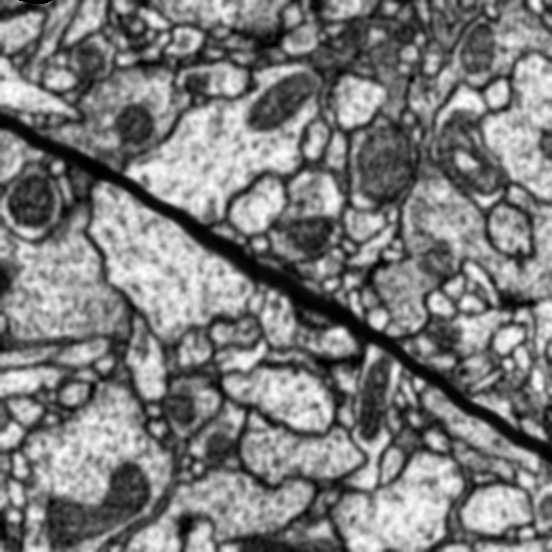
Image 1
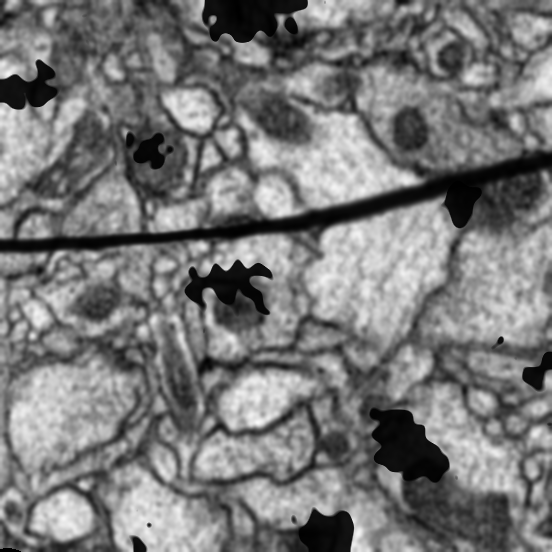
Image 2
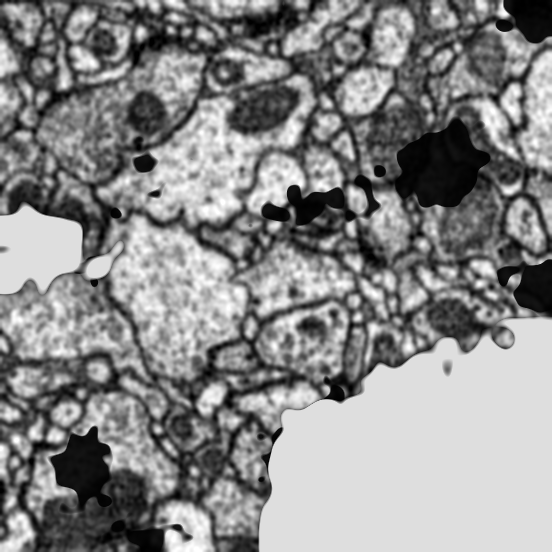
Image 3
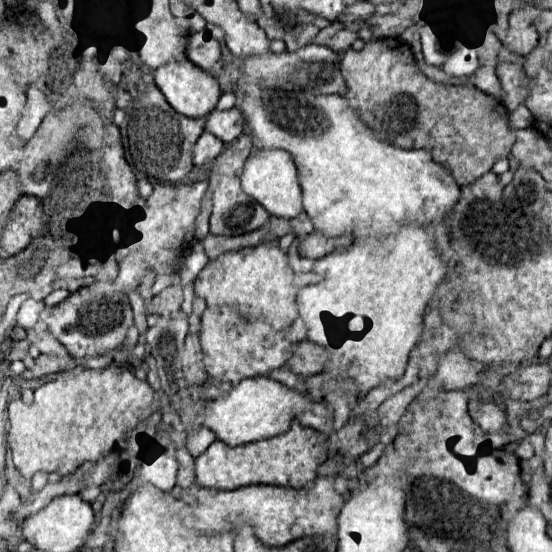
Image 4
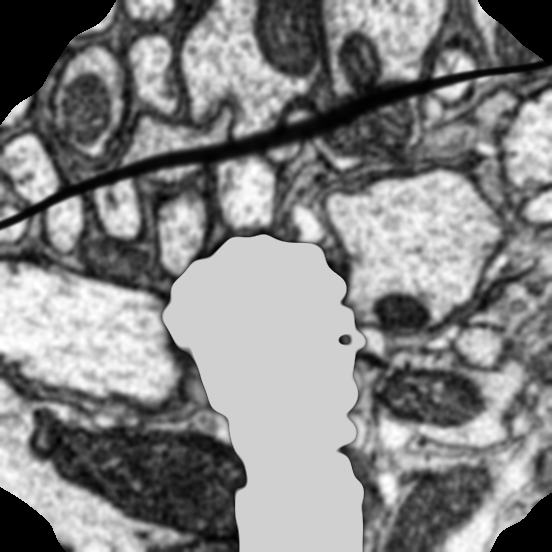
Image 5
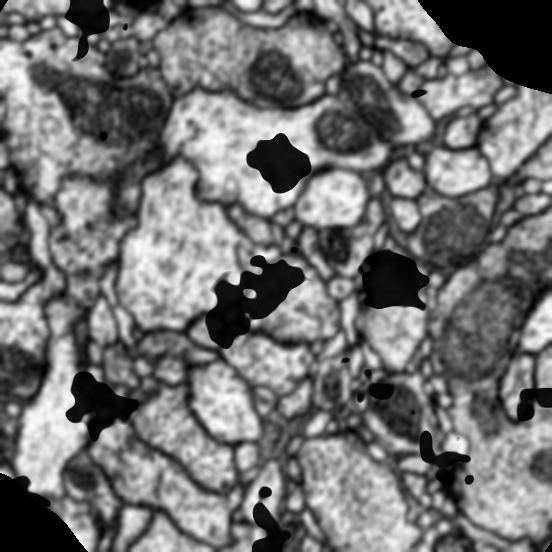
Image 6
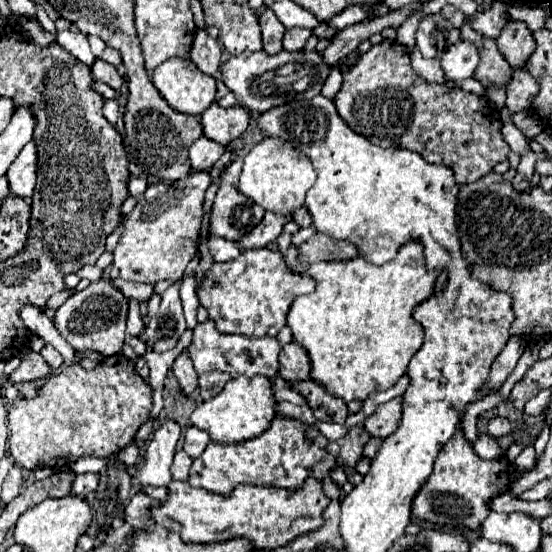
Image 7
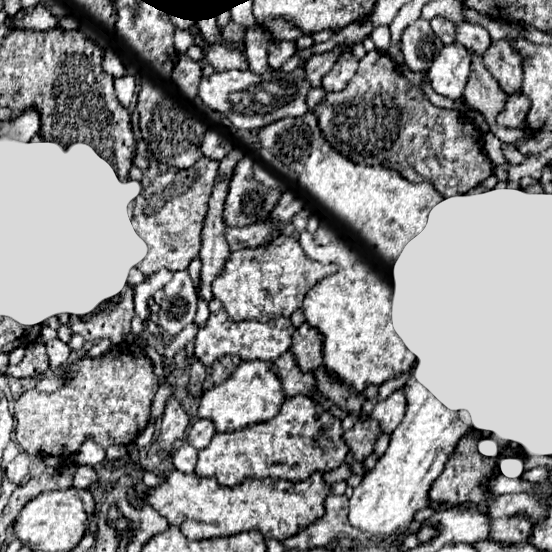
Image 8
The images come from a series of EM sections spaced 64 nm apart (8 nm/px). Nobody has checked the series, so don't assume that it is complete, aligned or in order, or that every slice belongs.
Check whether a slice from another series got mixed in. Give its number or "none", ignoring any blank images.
5

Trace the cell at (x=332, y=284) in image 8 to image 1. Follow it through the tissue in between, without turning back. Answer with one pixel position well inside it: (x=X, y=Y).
(x=179, y=261)

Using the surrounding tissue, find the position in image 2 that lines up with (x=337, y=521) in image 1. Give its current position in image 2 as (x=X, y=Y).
(x=219, y=523)

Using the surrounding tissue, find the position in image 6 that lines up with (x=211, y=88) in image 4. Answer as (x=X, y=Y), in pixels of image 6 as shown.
(x=436, y=159)

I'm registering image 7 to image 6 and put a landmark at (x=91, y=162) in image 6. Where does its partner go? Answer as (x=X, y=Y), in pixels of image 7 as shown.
(x=492, y=287)

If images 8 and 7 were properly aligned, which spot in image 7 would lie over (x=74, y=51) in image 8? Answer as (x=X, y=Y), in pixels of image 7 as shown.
(x=56, y=72)

